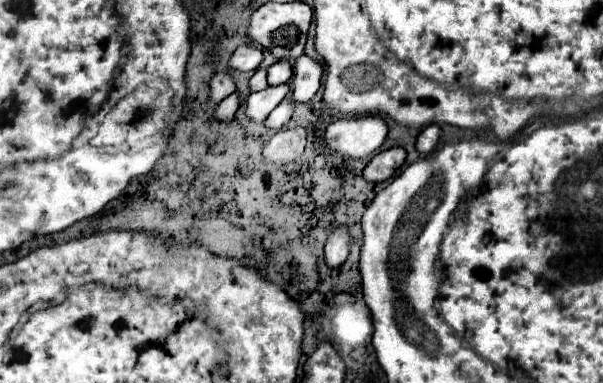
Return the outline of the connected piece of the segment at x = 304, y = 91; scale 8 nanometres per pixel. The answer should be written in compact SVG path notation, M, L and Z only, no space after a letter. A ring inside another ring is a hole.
M302 54L294 62L294 76L292 76L292 100L294 102L308 102L320 88L322 66L316 64L312 58Z

